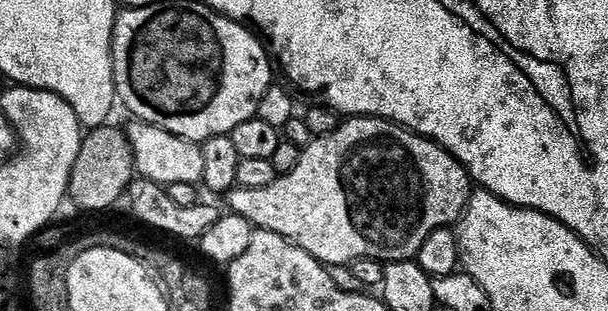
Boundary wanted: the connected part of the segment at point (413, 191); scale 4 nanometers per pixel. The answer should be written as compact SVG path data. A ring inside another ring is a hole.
M350 117L342 120L340 127L331 135L314 137L312 143L306 149L301 150L301 158L295 171L280 174L275 179L275 183L271 183L271 187L262 187L260 191L239 188L230 191L227 195L227 201L229 201L227 209L228 212L247 219L252 223L254 230L266 229L275 231L275 235L283 235L291 243L303 247L303 251L310 253L316 261L320 261L326 267L331 265L352 266L353 262L359 259L371 259L382 263L414 260L419 247L423 247L423 243L427 243L427 235L431 235L431 231L456 226L467 207L470 192L471 178L468 171L437 142L430 141L427 137L420 137L418 133L412 133L410 129L404 129L403 126L395 125L391 121L385 121L382 117Z

